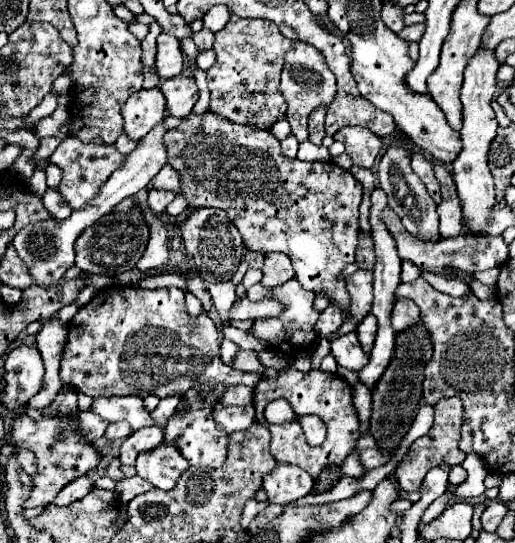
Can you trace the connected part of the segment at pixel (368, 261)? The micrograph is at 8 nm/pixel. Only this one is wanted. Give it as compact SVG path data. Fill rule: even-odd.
M360 231L360 247L356 249L356 263L360 269L372 269L374 267L374 243L372 237Z

